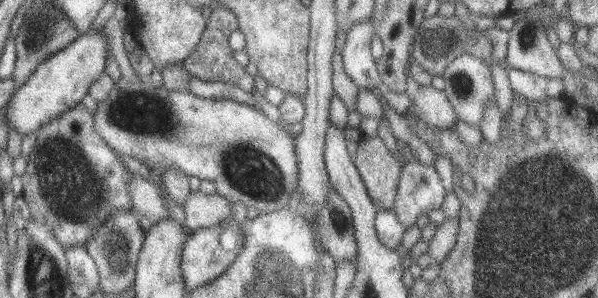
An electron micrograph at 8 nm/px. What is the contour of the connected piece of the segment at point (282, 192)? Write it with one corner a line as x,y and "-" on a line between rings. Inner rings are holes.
143,78
143,82
137,83
120,79
115,82
108,96
97,104
92,121
95,132
116,156
129,156
154,170
173,169
187,178
211,182
215,194
231,203
251,206
258,213
284,208
293,191
298,188
293,134
281,123
268,120
259,108
229,100
203,99
190,93
167,91
162,87
153,88
150,78

